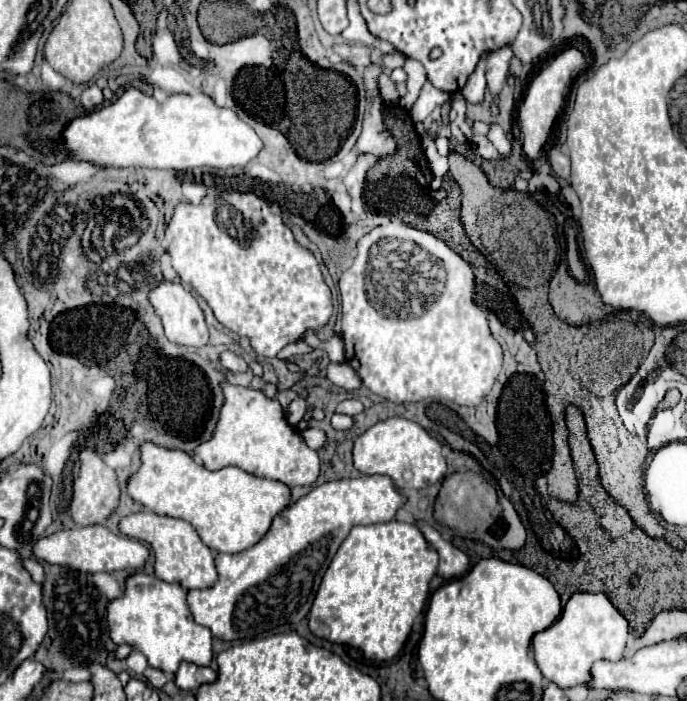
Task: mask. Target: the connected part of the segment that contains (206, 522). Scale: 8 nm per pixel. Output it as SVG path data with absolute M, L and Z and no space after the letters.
M144 440L140 468L128 478L128 496L146 510L182 518L192 524L200 540L216 552L242 552L254 546L270 528L272 518L290 502L290 488L282 482L258 478L240 468L208 470L184 450Z

